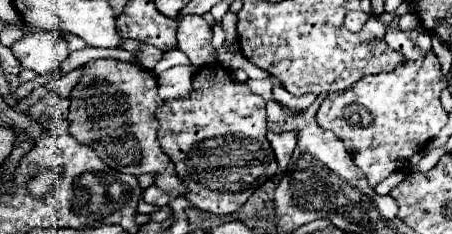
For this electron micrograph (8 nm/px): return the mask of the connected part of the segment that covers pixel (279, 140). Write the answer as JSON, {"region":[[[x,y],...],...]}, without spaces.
{"region":[[[267,133],[267,139],[273,147],[273,153],[277,157],[277,163],[281,169],[287,169],[293,149],[297,147],[297,135],[295,133]]]}

